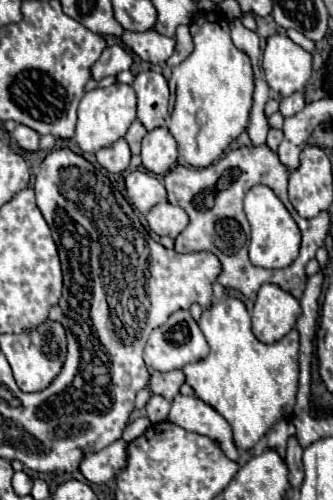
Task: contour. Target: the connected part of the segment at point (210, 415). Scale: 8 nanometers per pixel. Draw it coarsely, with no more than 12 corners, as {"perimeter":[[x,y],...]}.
{"perimeter":[[177,395],[169,421],[239,459],[229,423],[199,397]]}

